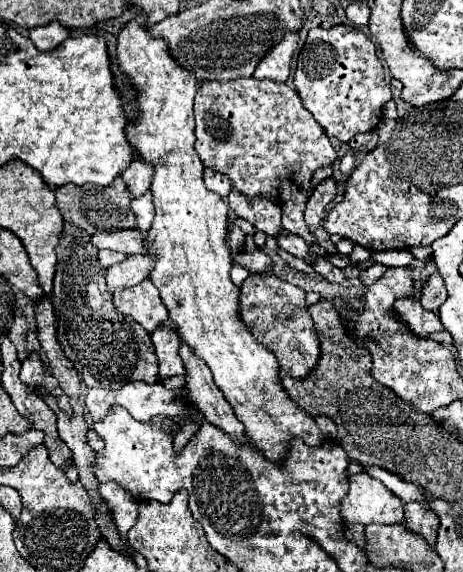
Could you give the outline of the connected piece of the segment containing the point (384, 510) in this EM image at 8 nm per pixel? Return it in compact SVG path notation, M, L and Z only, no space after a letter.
M370 474L350 476L350 492L340 510L344 522L350 524L374 524L382 520L400 520L404 516L402 502L380 480Z

